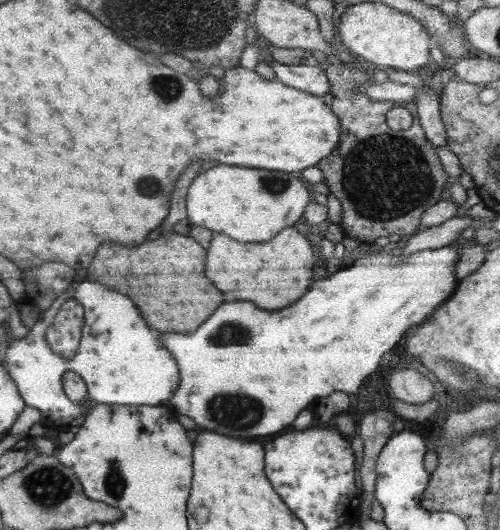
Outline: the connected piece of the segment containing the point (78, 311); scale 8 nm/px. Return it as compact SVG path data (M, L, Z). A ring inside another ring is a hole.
M75 299L65 301L45 333L46 341L56 355L72 357L77 352L84 323L83 307Z

